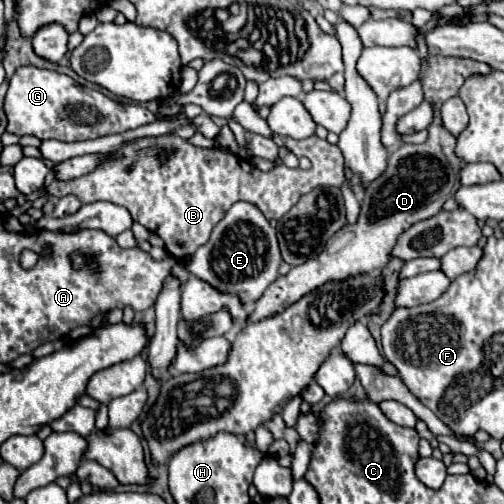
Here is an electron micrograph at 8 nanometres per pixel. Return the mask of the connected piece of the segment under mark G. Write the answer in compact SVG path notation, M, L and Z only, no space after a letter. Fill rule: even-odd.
M20 66L14 72L14 76L10 78L10 90L4 98L4 114L8 118L6 132L10 134L32 134L38 140L54 138L62 142L96 140L154 122L154 114L142 106L116 104L102 92L84 88L66 74L36 66Z

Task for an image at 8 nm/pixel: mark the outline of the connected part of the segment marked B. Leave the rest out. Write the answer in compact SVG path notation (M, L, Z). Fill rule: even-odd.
M176 134L136 138L124 142L112 152L116 160L104 160L96 172L80 176L70 182L54 180L48 194L74 194L82 204L106 200L130 210L134 222L150 232L156 232L178 262L190 260L192 252L210 240L212 228L224 218L224 212L240 200L262 208L268 220L280 220L302 194L316 186L340 186L344 182L344 158L338 146L312 136L312 168L274 166L270 172L260 172L248 160L220 148L198 148Z

